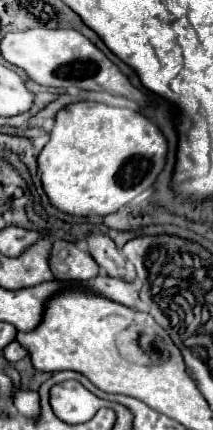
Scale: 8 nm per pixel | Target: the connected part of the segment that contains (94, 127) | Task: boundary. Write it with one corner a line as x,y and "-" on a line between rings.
75,102
61,108
55,114
55,126
49,132
49,142
37,156
39,178
49,202
63,214
85,218
85,216
107,216
123,208
129,200
151,188
157,174
165,164
167,140
159,128
129,108
107,106
101,102

